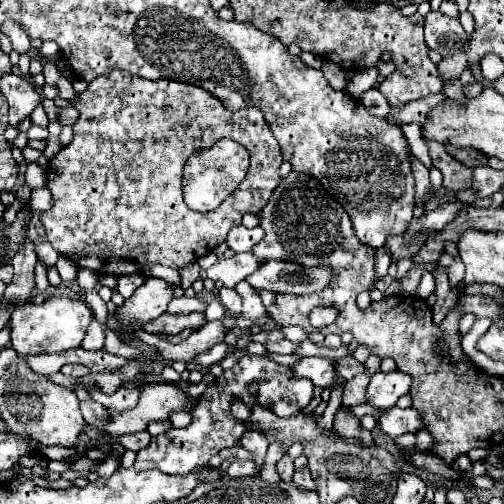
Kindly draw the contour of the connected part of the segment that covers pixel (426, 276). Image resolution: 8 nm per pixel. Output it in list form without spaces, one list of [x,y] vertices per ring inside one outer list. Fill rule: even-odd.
[[[423,272],[423,278],[421,278],[421,284],[417,286],[417,296],[421,298],[427,298],[429,294],[433,294],[435,291],[435,279],[431,272]]]

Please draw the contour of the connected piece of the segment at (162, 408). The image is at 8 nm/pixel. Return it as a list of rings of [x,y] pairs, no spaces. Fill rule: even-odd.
[[[157,382],[157,384],[145,384],[143,386],[143,392],[141,392],[141,398],[139,398],[139,404],[133,408],[133,410],[125,410],[125,412],[113,412],[113,410],[107,410],[111,414],[111,420],[97,428],[97,426],[91,426],[87,424],[81,432],[81,438],[79,442],[85,444],[89,440],[97,440],[99,436],[103,434],[109,434],[109,436],[121,436],[121,434],[131,434],[131,432],[141,432],[147,428],[147,424],[151,420],[167,420],[171,412],[175,410],[187,410],[191,412],[193,406],[197,404],[197,400],[191,400],[181,388],[177,388],[175,384],[167,384],[167,382]]]

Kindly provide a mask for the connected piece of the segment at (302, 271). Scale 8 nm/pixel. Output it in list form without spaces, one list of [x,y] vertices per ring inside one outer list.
[[[267,260],[255,274],[249,274],[247,282],[253,288],[265,288],[271,292],[291,292],[291,294],[313,294],[321,292],[333,274],[325,268],[303,268],[299,264]]]

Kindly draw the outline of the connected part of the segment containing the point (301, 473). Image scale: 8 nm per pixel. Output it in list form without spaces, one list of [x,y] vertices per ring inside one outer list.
[[[303,468],[303,470],[297,470],[295,476],[293,476],[293,482],[301,488],[307,488],[307,490],[315,490],[315,482],[309,474],[309,468]]]

